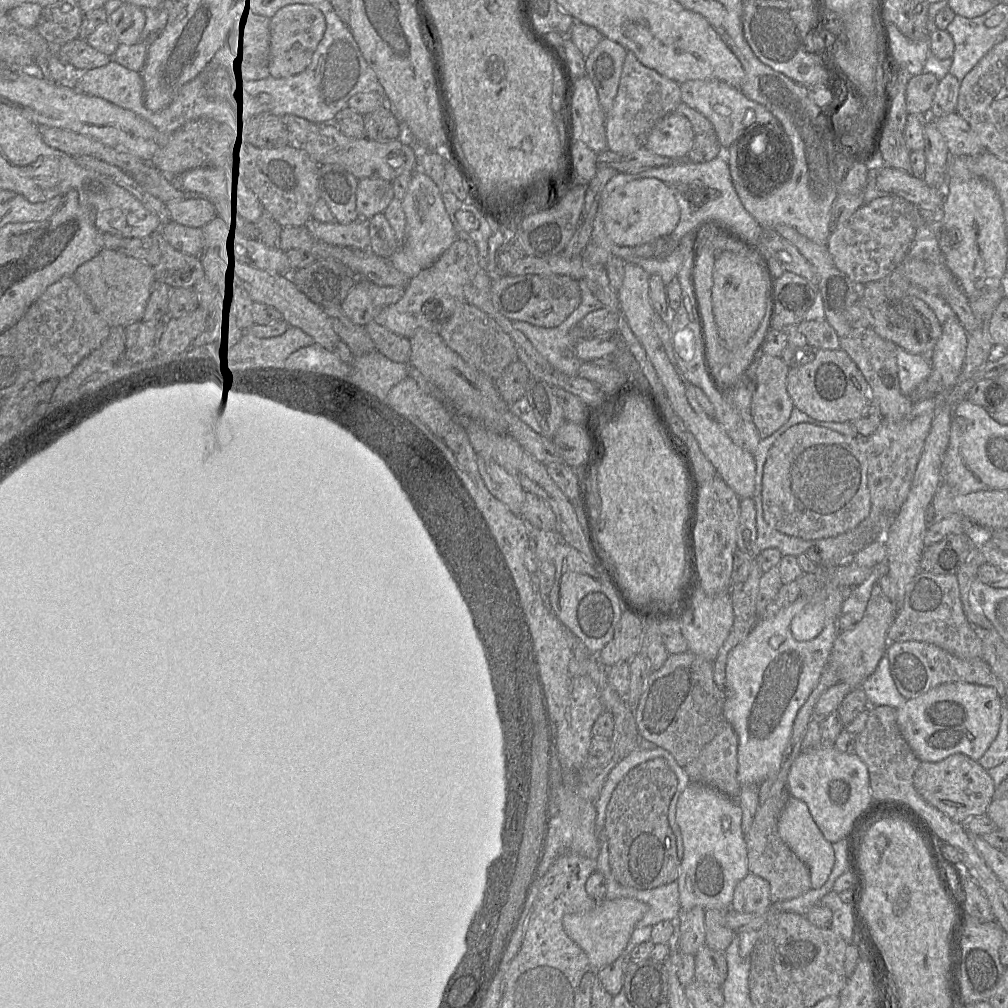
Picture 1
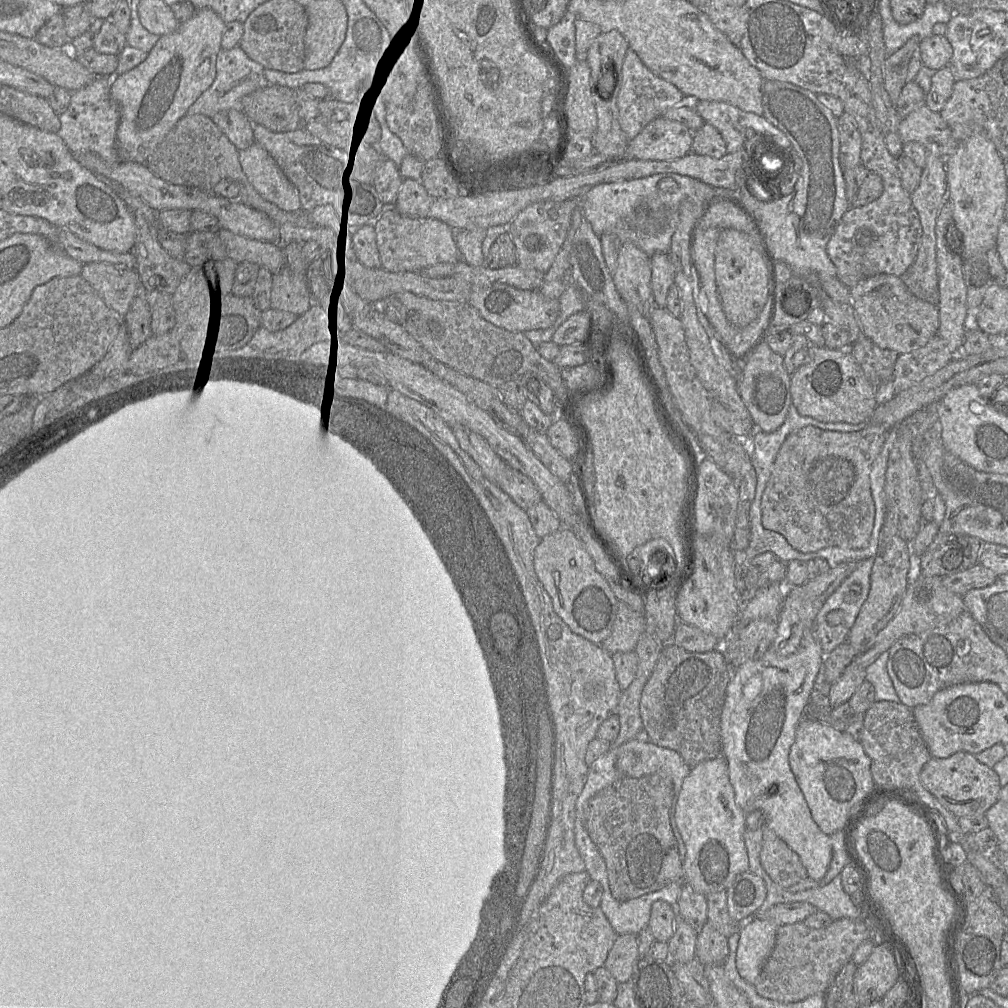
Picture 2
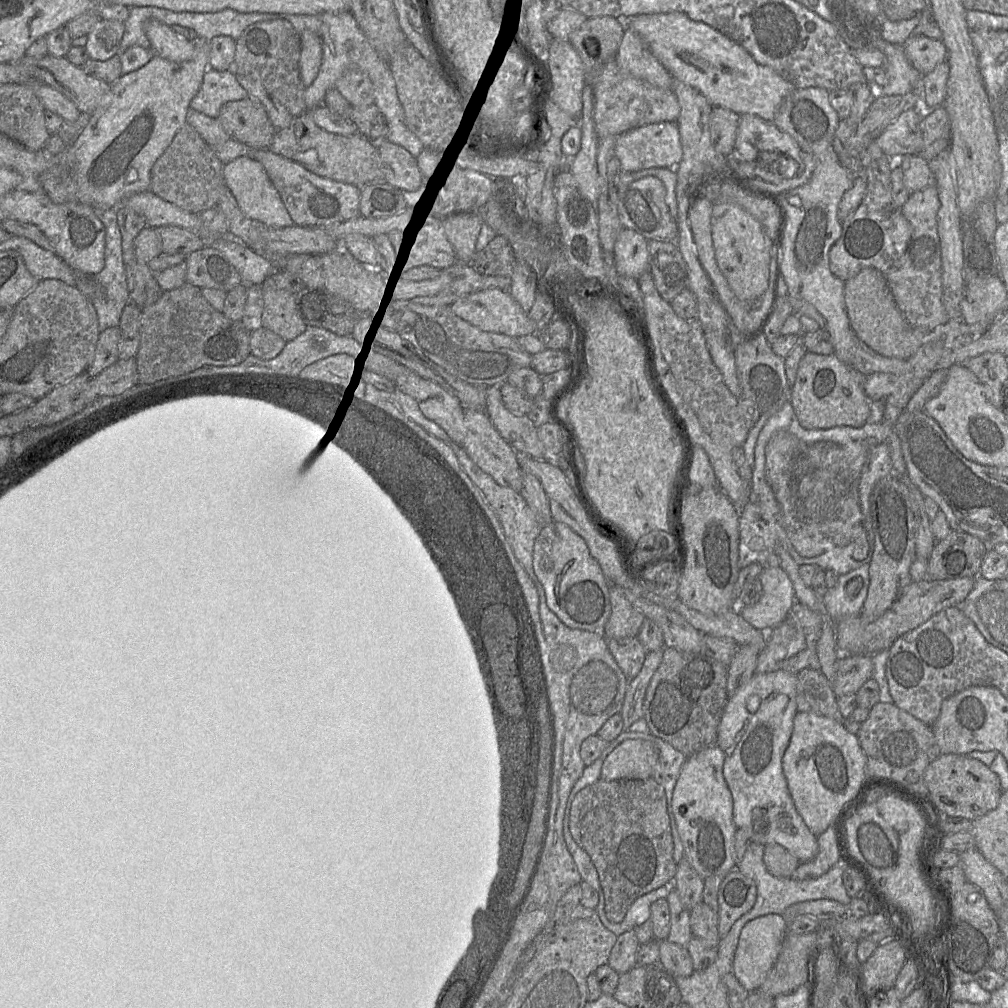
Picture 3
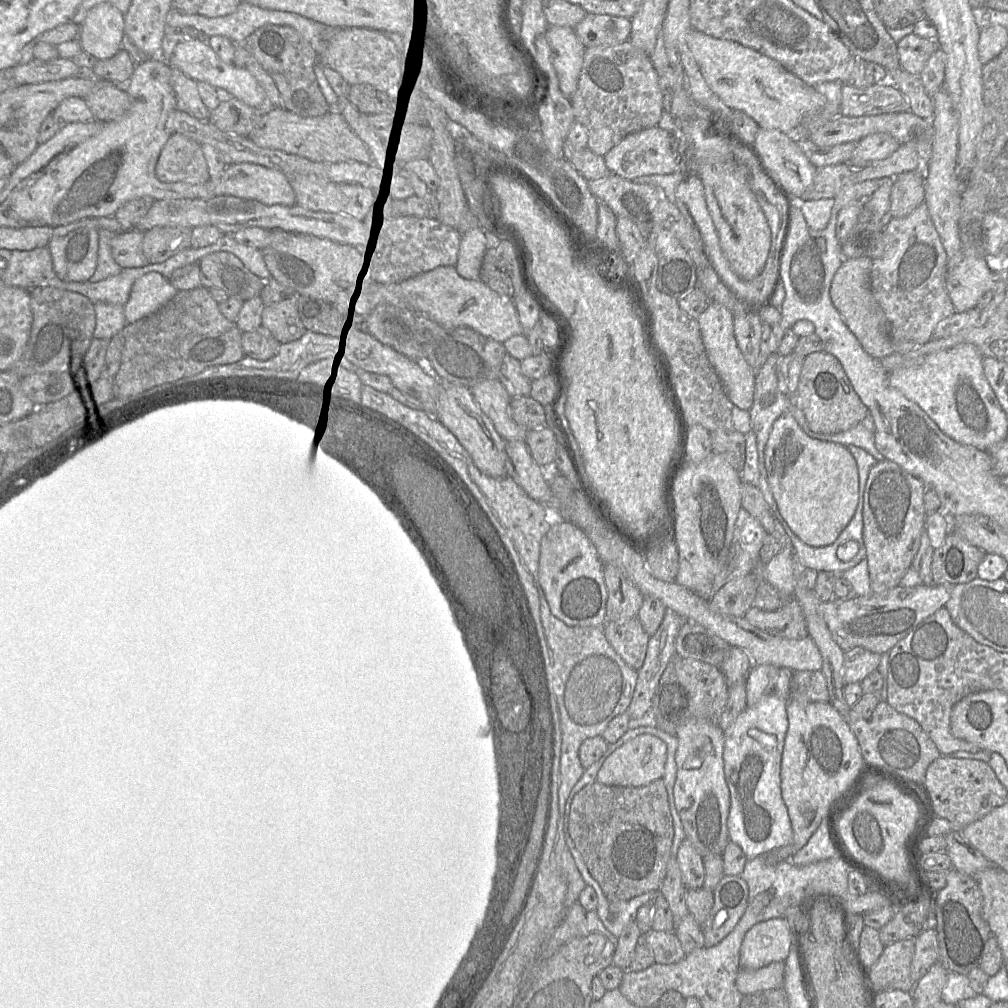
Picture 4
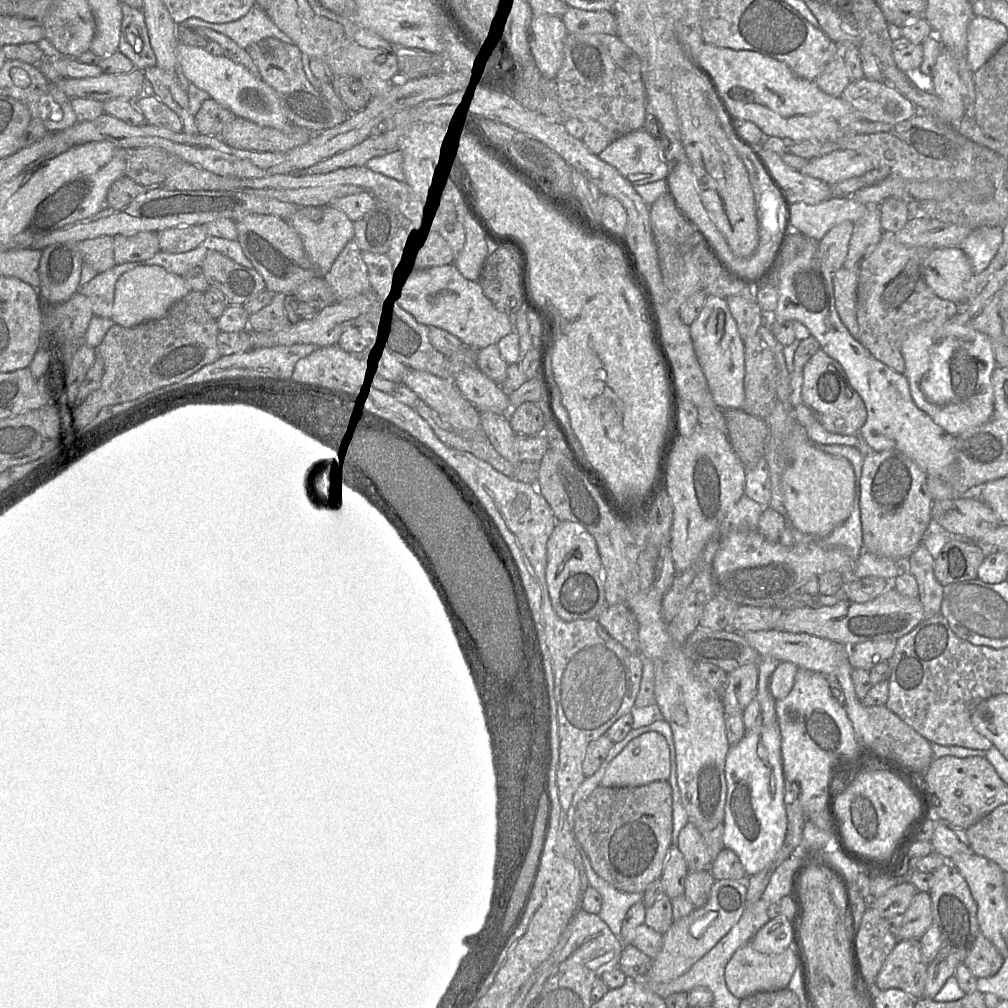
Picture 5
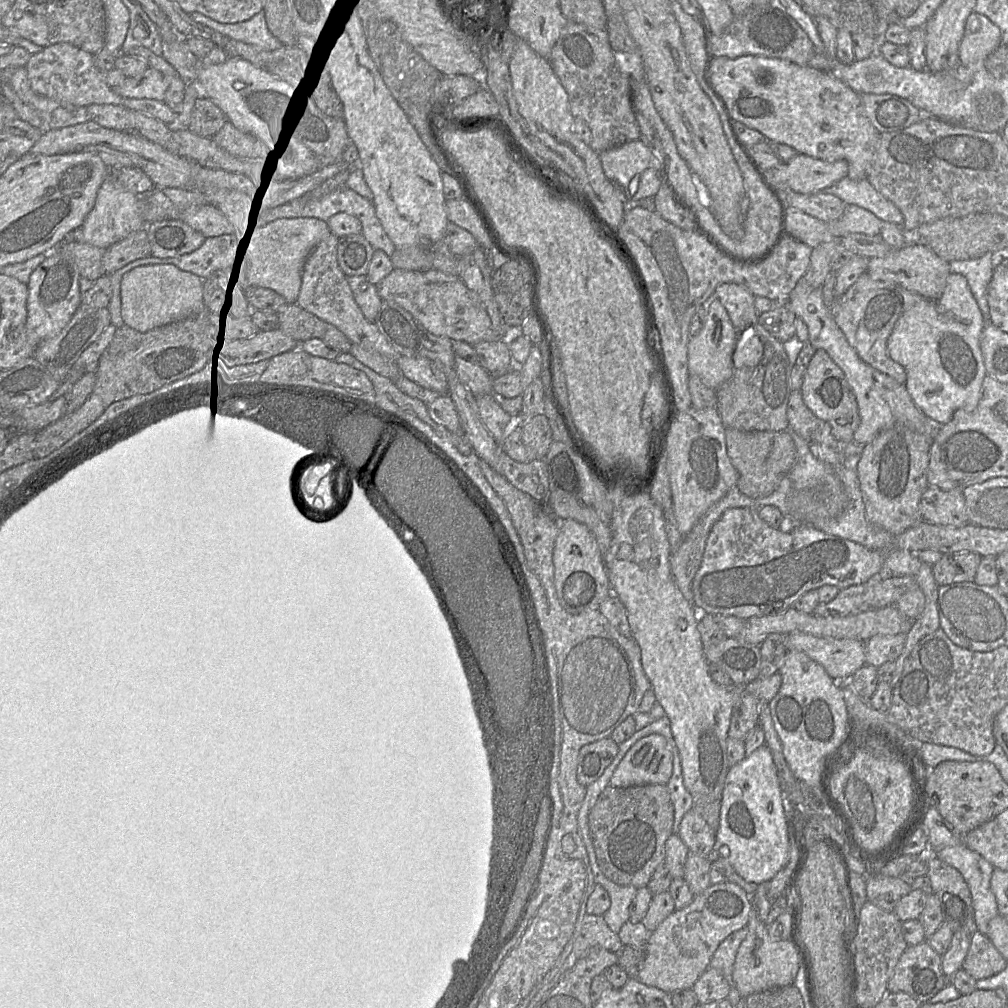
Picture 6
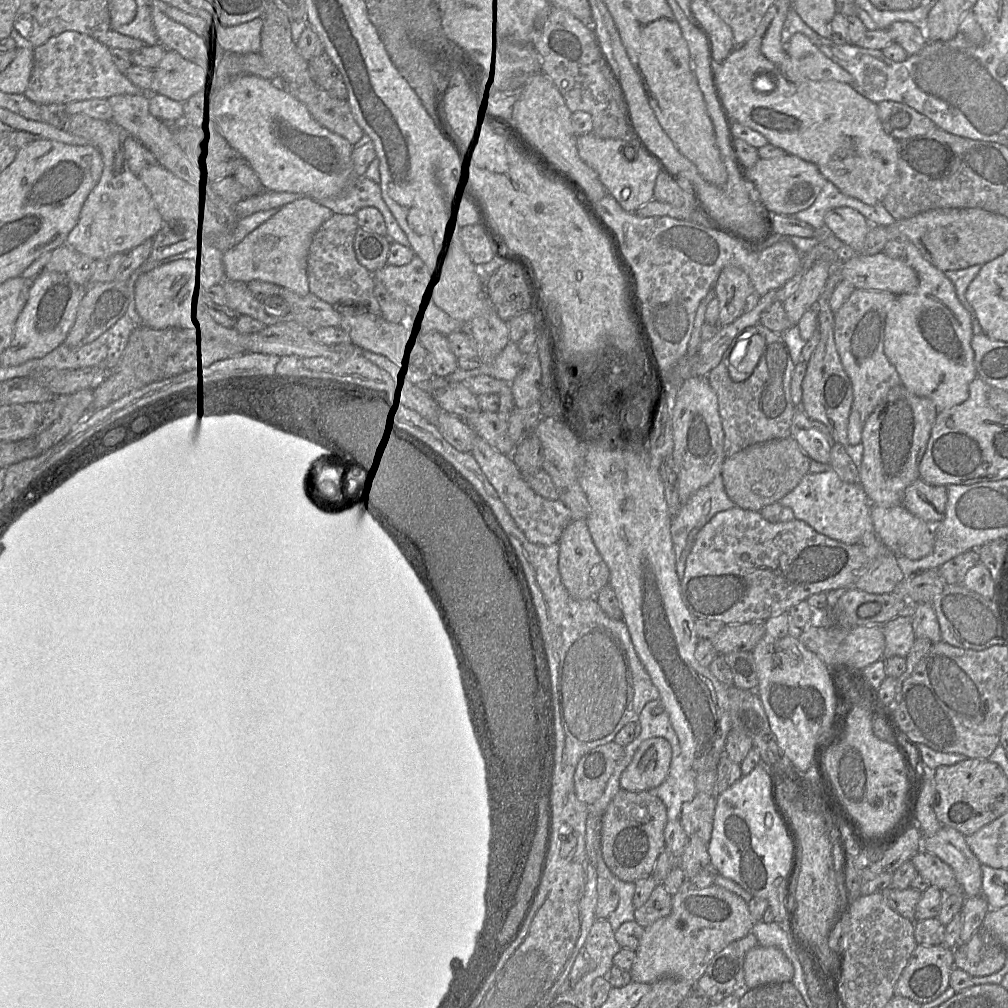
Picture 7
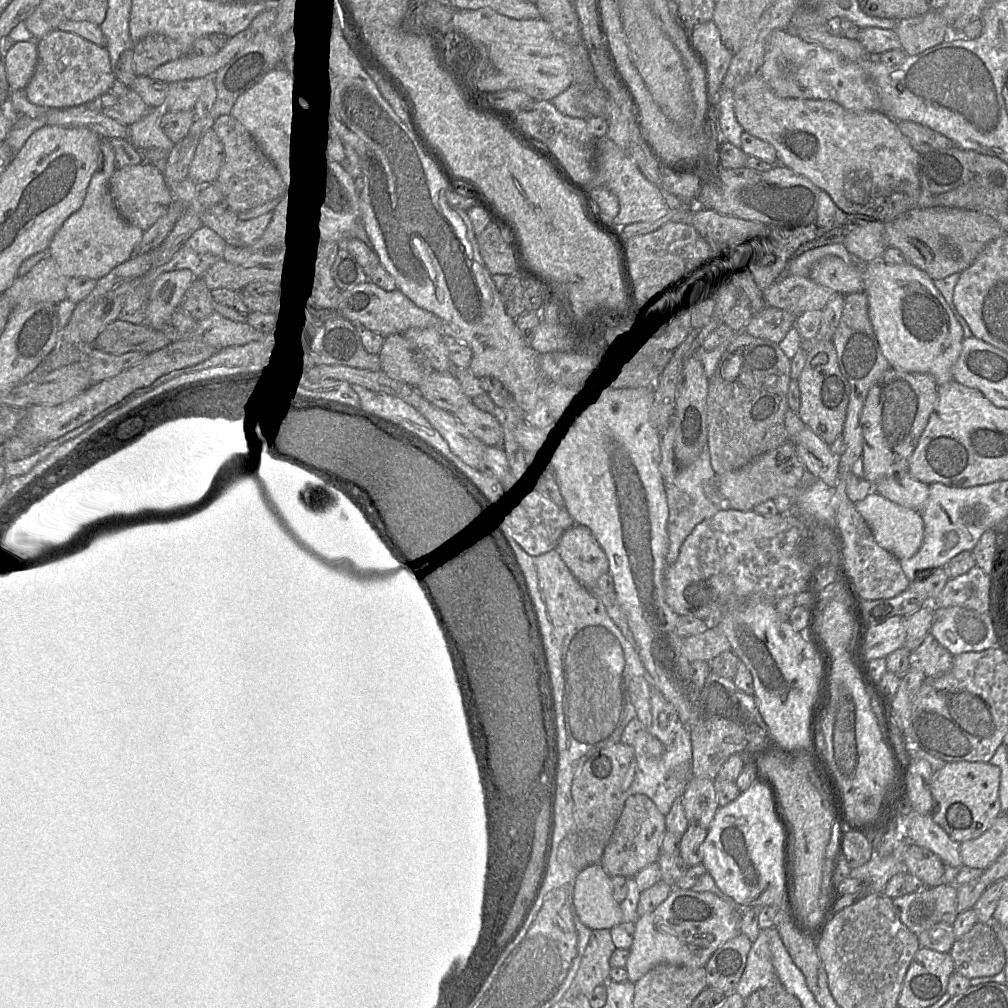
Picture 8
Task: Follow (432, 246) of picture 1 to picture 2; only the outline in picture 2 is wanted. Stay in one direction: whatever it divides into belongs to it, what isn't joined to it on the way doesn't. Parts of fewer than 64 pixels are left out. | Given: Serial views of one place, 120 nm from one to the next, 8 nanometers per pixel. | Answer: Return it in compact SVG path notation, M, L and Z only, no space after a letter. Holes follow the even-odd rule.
M403 180L395 202L396 209L405 216L428 218L428 213L435 198L430 195L420 180Z

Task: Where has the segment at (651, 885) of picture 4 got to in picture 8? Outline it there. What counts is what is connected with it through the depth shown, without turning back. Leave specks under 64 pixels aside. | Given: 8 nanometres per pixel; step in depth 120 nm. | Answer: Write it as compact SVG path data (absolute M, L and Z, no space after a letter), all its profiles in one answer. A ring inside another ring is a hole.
M643 794L629 796L603 853L603 868L610 876L635 877L646 866L657 862L665 832L666 816L659 811L654 802Z

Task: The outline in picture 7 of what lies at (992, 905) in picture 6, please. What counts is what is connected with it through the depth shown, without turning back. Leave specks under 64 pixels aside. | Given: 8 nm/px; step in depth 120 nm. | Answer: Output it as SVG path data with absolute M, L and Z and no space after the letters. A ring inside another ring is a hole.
M942 826L933 836L922 837L922 849L934 854L954 871L967 898L982 895L982 864L968 847L965 836Z

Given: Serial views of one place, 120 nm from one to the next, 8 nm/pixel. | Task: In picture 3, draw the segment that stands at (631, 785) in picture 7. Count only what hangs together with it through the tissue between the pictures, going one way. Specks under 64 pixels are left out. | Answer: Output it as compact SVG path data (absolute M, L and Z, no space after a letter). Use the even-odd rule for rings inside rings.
M627 740L614 749L605 759L601 779L648 779L658 761L659 751L650 741Z

